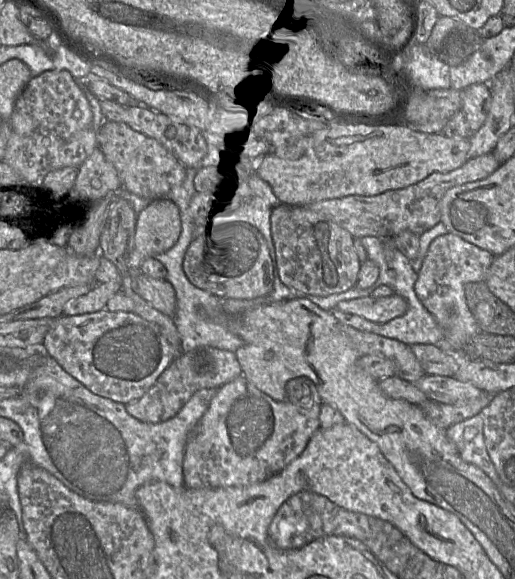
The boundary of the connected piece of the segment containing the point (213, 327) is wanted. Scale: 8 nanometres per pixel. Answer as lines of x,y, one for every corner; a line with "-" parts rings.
186,168
186,177
182,184
172,188
166,197
179,207
181,233
178,241
171,249
158,254
155,258
167,269
167,281
171,283
176,294
176,310
172,319
180,336
182,352
187,353
203,347
213,347
235,353
243,345
243,340
224,326
227,316
222,314
225,312
220,309
220,300
224,299
192,285
183,271
184,255
194,236
195,226
199,224
190,216
189,212
190,200
196,193
193,185
196,169

